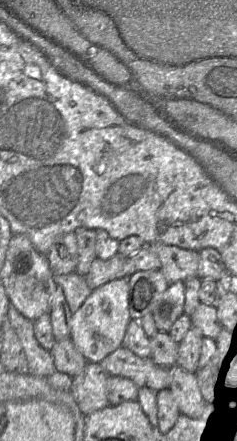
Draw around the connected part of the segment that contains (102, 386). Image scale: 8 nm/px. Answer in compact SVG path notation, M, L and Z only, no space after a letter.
M88 362L84 371L73 377L70 392L84 415L110 405L107 397L109 377L101 364L94 362Z

